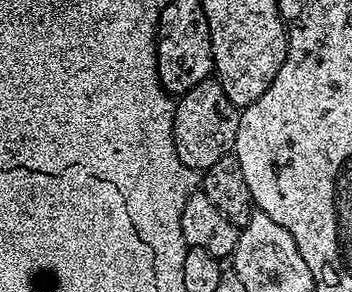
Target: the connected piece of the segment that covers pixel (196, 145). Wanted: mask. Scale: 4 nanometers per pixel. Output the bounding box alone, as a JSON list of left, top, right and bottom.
[172,78,241,170]

